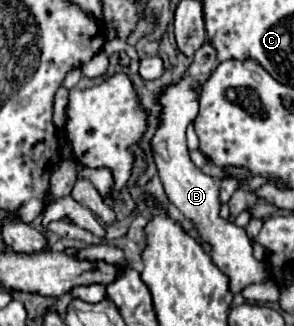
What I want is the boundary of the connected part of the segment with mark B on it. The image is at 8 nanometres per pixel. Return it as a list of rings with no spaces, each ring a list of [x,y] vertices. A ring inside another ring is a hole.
[[[204,44],[194,54],[192,60],[194,62],[190,64],[186,76],[176,86],[170,86],[168,90],[164,90],[160,96],[160,104],[162,104],[164,112],[162,112],[160,128],[158,128],[156,136],[152,138],[152,150],[154,150],[154,160],[156,160],[158,174],[162,178],[168,200],[196,226],[202,242],[210,244],[212,262],[230,278],[230,288],[234,294],[238,294],[250,284],[270,282],[272,274],[270,274],[266,262],[260,262],[254,258],[252,244],[250,244],[250,238],[246,236],[246,230],[220,216],[220,200],[218,200],[220,180],[202,174],[188,156],[186,126],[198,114],[198,96],[194,92],[194,86],[204,84],[206,78],[210,76],[210,72],[216,68],[216,52],[212,52],[212,48],[208,48],[208,44]]]

